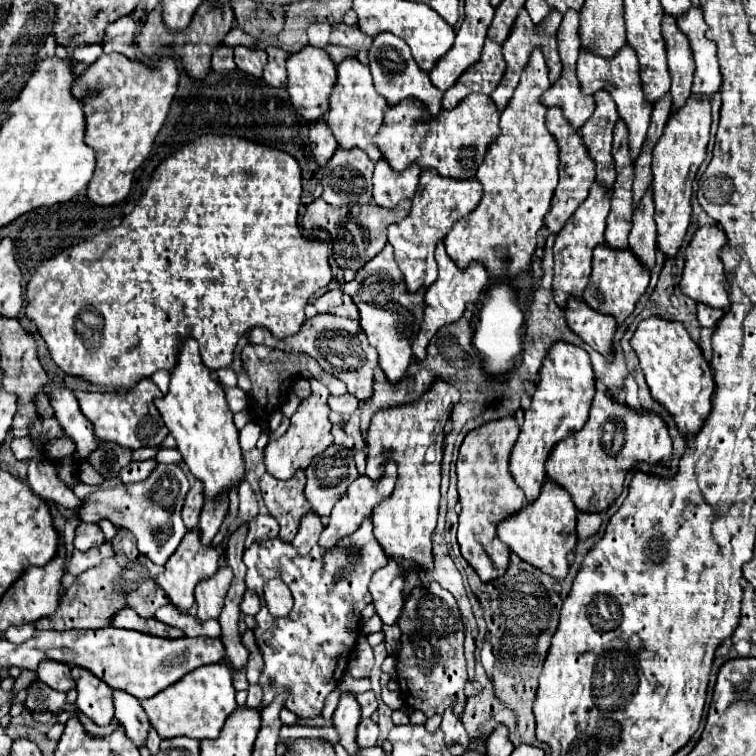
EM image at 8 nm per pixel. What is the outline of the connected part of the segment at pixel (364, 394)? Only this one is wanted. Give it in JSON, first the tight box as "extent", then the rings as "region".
{"extent":[280,313,378,401],"region":[[[332,313],[316,315],[312,319],[306,319],[298,333],[284,337],[280,345],[284,351],[294,351],[294,353],[302,351],[314,357],[324,371],[342,379],[348,385],[348,393],[352,393],[356,399],[364,401],[372,395],[372,379],[374,379],[374,367],[378,365],[378,355],[376,349],[368,343],[358,321],[336,317]]]}

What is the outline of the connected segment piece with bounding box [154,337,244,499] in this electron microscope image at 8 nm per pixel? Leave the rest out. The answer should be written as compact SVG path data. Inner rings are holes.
M184 337L180 341L170 391L162 399L156 399L154 405L160 411L170 435L176 439L176 447L186 465L194 477L204 483L204 495L208 499L214 499L224 489L230 491L230 487L238 485L238 481L244 477L238 429L232 423L232 411L228 409L222 383L212 377L206 365L202 365L196 339Z

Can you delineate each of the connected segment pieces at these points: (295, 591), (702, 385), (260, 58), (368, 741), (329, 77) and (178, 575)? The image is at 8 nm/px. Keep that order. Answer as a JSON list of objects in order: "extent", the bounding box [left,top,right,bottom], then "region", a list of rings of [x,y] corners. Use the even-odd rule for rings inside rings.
[{"extent":[244,511,388,717],"region":[[[310,511],[302,517],[300,529],[298,529],[294,541],[288,543],[288,541],[282,541],[280,537],[274,537],[274,539],[252,543],[244,551],[244,563],[248,567],[248,571],[246,571],[248,589],[262,595],[262,587],[266,581],[282,579],[290,587],[292,597],[294,597],[294,609],[284,619],[274,619],[274,617],[270,617],[270,613],[264,613],[264,601],[262,601],[262,609],[254,615],[254,619],[256,619],[254,637],[264,655],[264,661],[266,661],[266,667],[260,675],[260,685],[264,689],[262,705],[270,705],[272,699],[280,691],[288,689],[290,695],[286,699],[286,707],[292,713],[296,713],[298,717],[318,717],[322,713],[324,699],[332,693],[332,689],[338,685],[338,681],[346,673],[346,665],[350,661],[356,639],[360,635],[360,611],[372,601],[370,591],[368,591],[370,579],[378,569],[382,569],[388,563],[388,555],[382,549],[382,545],[376,541],[372,529],[374,529],[374,525],[372,525],[372,519],[368,517],[362,521],[360,529],[356,533],[352,533],[350,537],[344,537],[340,541],[340,545],[336,545],[332,549],[324,549],[318,543],[320,533],[324,531],[324,525],[322,525],[320,517]]]},{"extent":[630,315,714,435],"region":[[[658,315],[640,321],[634,337],[630,339],[632,349],[640,359],[646,383],[652,397],[674,415],[676,425],[682,435],[694,435],[710,413],[710,399],[714,393],[714,377],[710,363],[706,361],[702,349],[692,341],[684,323],[666,321]]]},{"extent":[234,45,266,77],"region":[[[246,45],[234,47],[234,57],[238,69],[252,77],[262,77],[262,69],[266,65],[266,51],[264,49],[250,49]]]},{"extent":[358,719,378,747],"region":[[[362,719],[358,725],[358,745],[360,747],[374,747],[378,741],[378,725],[372,719]]]},{"extent":[286,45,336,121],"region":[[[306,45],[298,53],[292,53],[288,57],[286,69],[288,69],[288,93],[296,111],[306,121],[316,121],[324,117],[328,111],[328,97],[330,97],[332,85],[336,83],[336,65],[332,63],[330,55],[320,47]]]},{"extent":[156,531,224,611],"region":[[[188,531],[184,535],[184,541],[178,545],[176,553],[168,559],[168,565],[164,565],[164,573],[162,577],[156,577],[158,585],[166,591],[166,595],[170,597],[170,601],[180,609],[186,611],[192,603],[194,603],[194,587],[198,585],[200,579],[210,577],[216,573],[218,569],[218,561],[224,553],[224,547],[212,547],[212,545],[202,545],[200,541],[200,533],[198,531]]]}]

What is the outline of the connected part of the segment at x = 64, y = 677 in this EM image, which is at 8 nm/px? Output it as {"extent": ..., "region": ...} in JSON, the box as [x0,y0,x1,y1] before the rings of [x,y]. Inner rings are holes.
{"extent":[38,659,74,691],"region":[[[44,659],[38,665],[38,679],[42,683],[46,683],[52,689],[60,689],[60,691],[68,691],[74,687],[74,679],[70,675],[70,667],[60,663],[60,661],[52,661],[52,659]]]}

